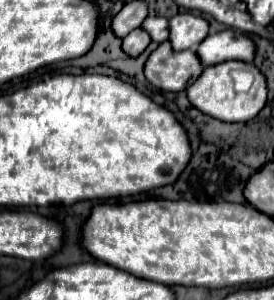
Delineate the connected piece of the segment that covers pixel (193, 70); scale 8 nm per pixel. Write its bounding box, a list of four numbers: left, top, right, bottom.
[145,41,201,91]

